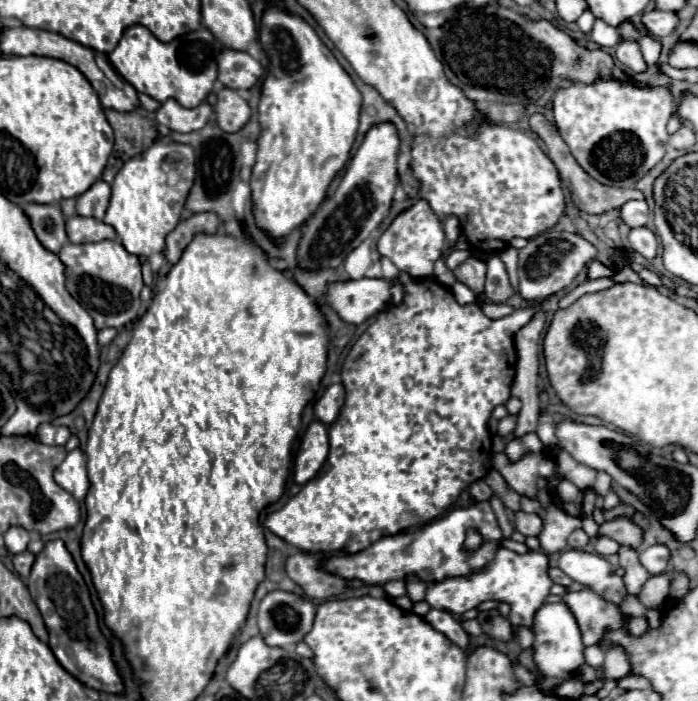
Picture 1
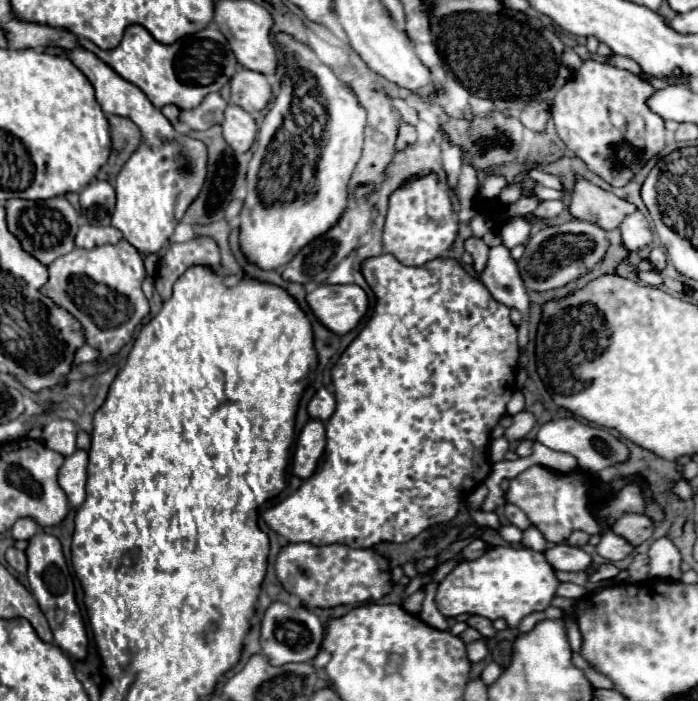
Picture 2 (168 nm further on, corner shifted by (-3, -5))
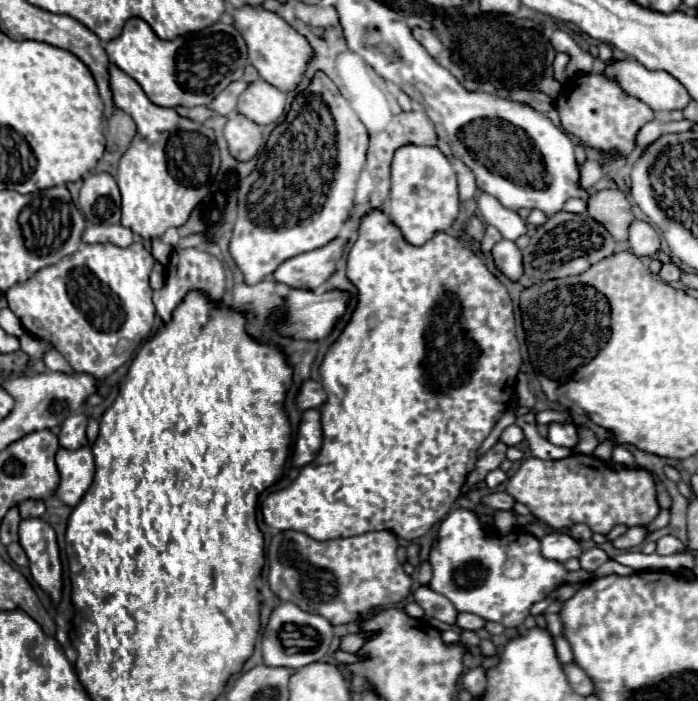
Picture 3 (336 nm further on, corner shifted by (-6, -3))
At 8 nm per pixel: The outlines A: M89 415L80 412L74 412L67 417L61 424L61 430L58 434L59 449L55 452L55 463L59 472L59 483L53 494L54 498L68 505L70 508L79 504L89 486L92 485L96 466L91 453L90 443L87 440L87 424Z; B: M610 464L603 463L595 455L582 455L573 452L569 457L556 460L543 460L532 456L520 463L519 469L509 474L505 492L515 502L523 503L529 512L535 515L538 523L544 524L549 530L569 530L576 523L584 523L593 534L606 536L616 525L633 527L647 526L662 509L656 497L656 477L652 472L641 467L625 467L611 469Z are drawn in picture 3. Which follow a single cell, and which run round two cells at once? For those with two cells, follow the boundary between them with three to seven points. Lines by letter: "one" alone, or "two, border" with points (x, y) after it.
A: two, border (89, 446), (81, 446), (74, 449), (60, 447)
B: one

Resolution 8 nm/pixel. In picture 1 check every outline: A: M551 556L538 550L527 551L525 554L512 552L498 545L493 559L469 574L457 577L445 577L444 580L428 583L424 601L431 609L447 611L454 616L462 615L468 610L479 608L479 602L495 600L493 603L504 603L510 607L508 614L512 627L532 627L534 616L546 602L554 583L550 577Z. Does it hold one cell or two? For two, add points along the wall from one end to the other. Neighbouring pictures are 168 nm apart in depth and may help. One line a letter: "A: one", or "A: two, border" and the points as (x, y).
A: one

